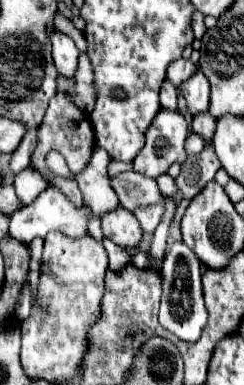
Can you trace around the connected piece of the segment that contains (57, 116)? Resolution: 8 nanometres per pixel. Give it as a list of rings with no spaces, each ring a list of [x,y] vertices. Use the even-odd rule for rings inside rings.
[[[59,77],[57,79],[57,85],[59,85],[59,91],[57,95],[51,99],[49,103],[49,109],[45,113],[45,119],[43,123],[39,125],[39,141],[37,141],[37,149],[33,153],[33,167],[55,187],[59,187],[75,205],[83,203],[81,199],[81,191],[77,187],[77,181],[75,181],[75,175],[87,165],[91,153],[93,153],[93,145],[95,145],[95,133],[93,133],[93,127],[87,125],[89,123],[89,115],[85,115],[85,111],[81,111],[79,107],[75,107],[75,103],[65,95],[65,89],[71,87],[75,81],[73,79],[65,79],[65,77]],[[49,151],[57,151],[63,155],[63,159],[67,161],[67,167],[71,171],[71,177],[69,179],[63,179],[59,175],[53,175],[47,165],[45,165],[45,157],[49,155]]]

